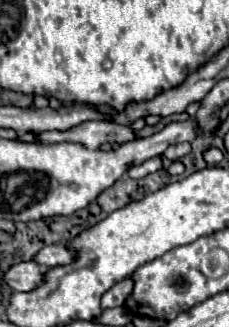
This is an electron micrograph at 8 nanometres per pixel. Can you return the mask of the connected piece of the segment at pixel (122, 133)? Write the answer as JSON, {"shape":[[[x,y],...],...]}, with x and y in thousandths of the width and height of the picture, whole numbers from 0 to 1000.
{"shape":[[[384,370],[358,376],[349,388],[297,394],[297,401],[201,401],[201,407],[157,407],[157,419],[183,437],[271,437],[271,431],[314,431],[314,437],[358,437],[384,456],[428,456],[454,437],[559,437],[594,425],[585,394],[568,388],[524,388],[515,376],[472,376],[472,370]]]}

